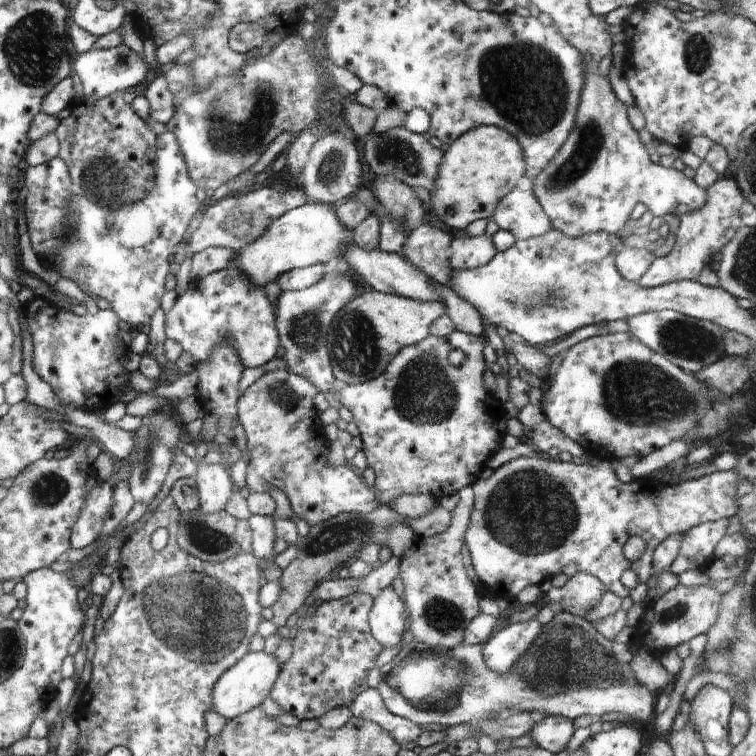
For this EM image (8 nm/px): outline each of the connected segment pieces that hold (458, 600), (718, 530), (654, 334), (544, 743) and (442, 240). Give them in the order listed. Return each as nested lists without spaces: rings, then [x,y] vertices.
[[[471,486],[459,490],[459,501],[451,512],[449,529],[431,537],[418,537],[416,542],[403,554],[399,562],[399,576],[405,586],[404,604],[414,641],[424,642],[438,649],[454,648],[463,643],[464,631],[470,621],[481,613],[480,600],[475,584],[466,573],[460,550],[465,544],[465,532],[468,530],[475,494]]]
[[[706,521],[683,533],[678,556],[666,571],[677,576],[689,570],[704,571],[714,559],[716,545],[726,535],[728,522]]]
[[[672,309],[640,313],[626,318],[631,332],[650,350],[667,359],[686,372],[696,374],[704,367],[728,356],[724,349],[724,329],[718,323],[692,318]]]
[[[546,715],[537,720],[536,724],[529,730],[528,735],[533,739],[533,744],[541,749],[558,754],[567,748],[568,741],[574,732],[573,721],[562,715]]]
[[[426,222],[409,233],[402,256],[438,284],[450,287],[453,281],[453,270],[449,261],[452,239],[450,234]]]

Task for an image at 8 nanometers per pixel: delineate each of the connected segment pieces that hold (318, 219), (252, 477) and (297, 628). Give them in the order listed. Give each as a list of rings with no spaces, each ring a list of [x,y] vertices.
[[[310,200],[295,209],[285,212],[269,224],[265,233],[252,244],[246,245],[233,263],[255,285],[264,288],[282,273],[292,269],[311,267],[330,260],[339,260],[353,245],[353,232],[339,218],[335,206]]]
[[[286,368],[265,372],[239,396],[237,417],[246,433],[247,452],[247,488],[250,493],[270,493],[279,488],[286,494],[295,516],[306,520],[310,526],[334,518],[340,513],[369,513],[379,505],[376,495],[352,465],[338,468],[328,466],[326,456],[330,448],[330,438],[322,424],[312,399],[317,388],[308,379],[291,373]]]
[[[352,593],[350,596],[341,599],[332,599],[331,601],[326,601],[320,604],[316,609],[316,612],[312,616],[300,614],[295,617],[293,622],[293,634],[292,646],[293,653],[290,660],[281,668],[279,675],[277,676],[276,682],[274,683],[273,689],[270,691],[269,696],[277,702],[286,713],[295,714],[298,718],[316,718],[319,719],[323,714],[328,711],[335,709],[336,707],[350,706],[352,702],[355,701],[356,696],[363,693],[367,688],[367,674],[368,670],[375,667],[376,658],[382,652],[383,648],[378,644],[378,641],[372,636],[369,627],[369,612],[373,605],[373,598],[366,593]]]

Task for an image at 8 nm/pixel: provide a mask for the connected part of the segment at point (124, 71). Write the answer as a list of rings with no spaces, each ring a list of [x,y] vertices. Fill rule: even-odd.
[[[124,43],[109,49],[92,47],[79,54],[71,67],[73,73],[76,73],[82,81],[84,98],[90,100],[101,99],[140,84],[146,78],[146,73],[150,68],[143,58],[139,58]]]

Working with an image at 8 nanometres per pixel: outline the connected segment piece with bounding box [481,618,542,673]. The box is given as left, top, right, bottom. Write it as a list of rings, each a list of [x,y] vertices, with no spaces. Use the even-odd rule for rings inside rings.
[[[532,618],[504,627],[492,635],[481,648],[488,668],[499,673],[510,669],[539,635],[541,626],[537,618]]]

